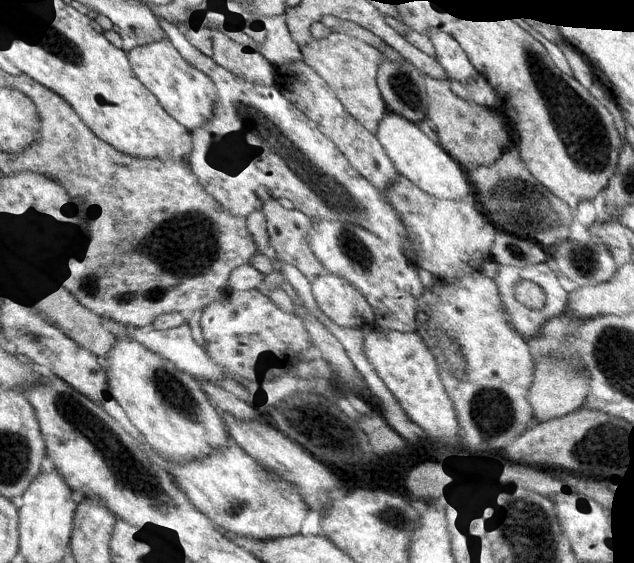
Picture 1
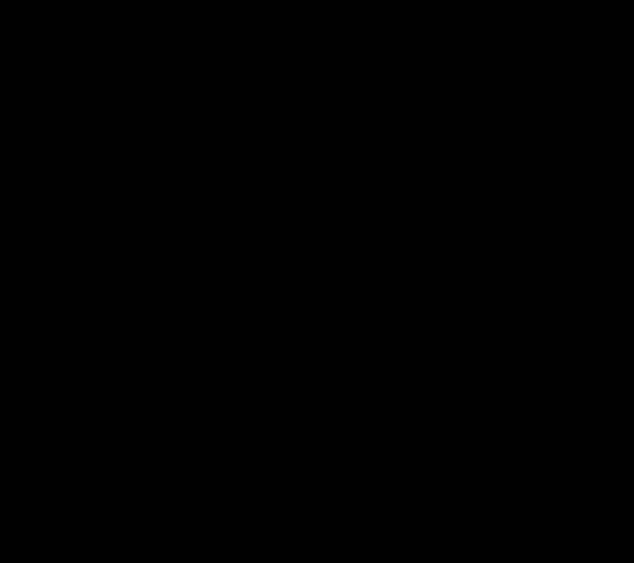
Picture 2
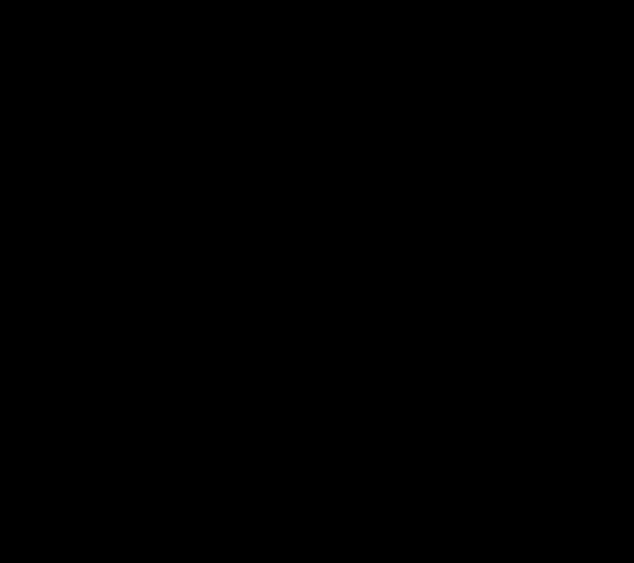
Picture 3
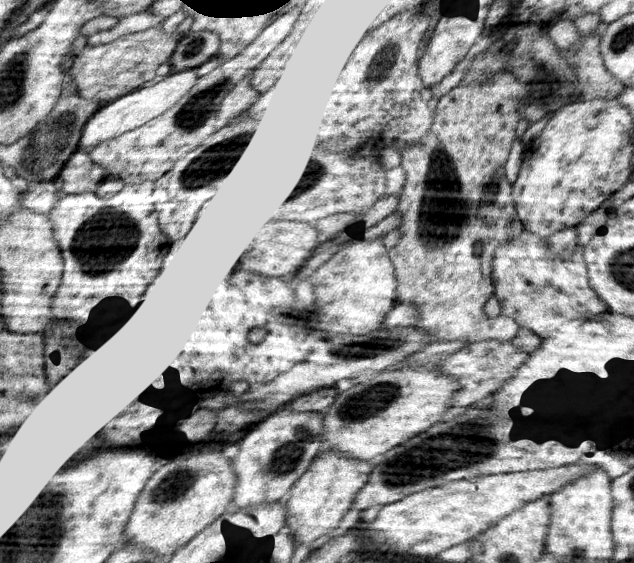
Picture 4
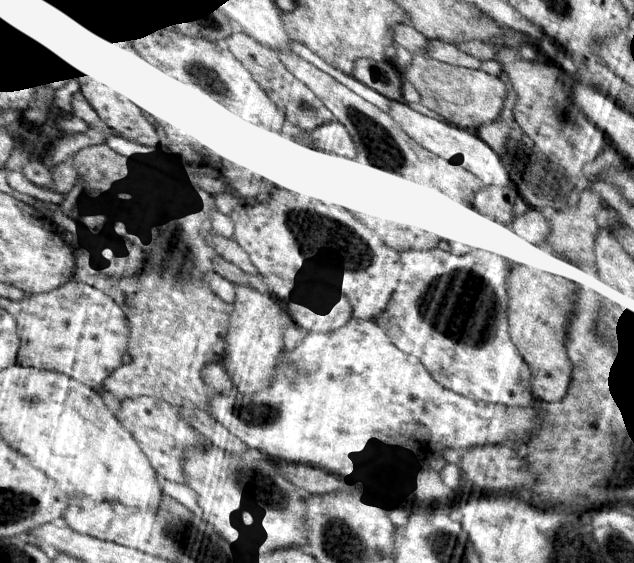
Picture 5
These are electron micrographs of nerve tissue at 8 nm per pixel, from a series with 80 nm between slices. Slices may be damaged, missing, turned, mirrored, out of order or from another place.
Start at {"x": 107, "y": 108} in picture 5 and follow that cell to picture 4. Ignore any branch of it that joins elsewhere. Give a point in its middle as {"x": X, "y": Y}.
{"x": 460, "y": 26}

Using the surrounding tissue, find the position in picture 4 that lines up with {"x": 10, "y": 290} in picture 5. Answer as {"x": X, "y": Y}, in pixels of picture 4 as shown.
{"x": 570, "y": 229}

